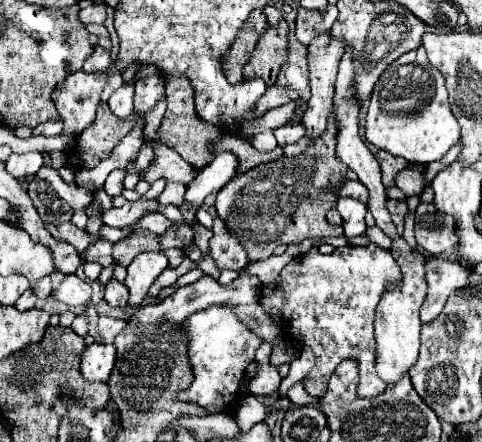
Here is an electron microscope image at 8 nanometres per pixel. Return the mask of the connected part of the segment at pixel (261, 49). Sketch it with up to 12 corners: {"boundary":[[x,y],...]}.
{"boundary":[[287,23],[267,27],[251,59],[245,79],[273,85],[287,61]]}

